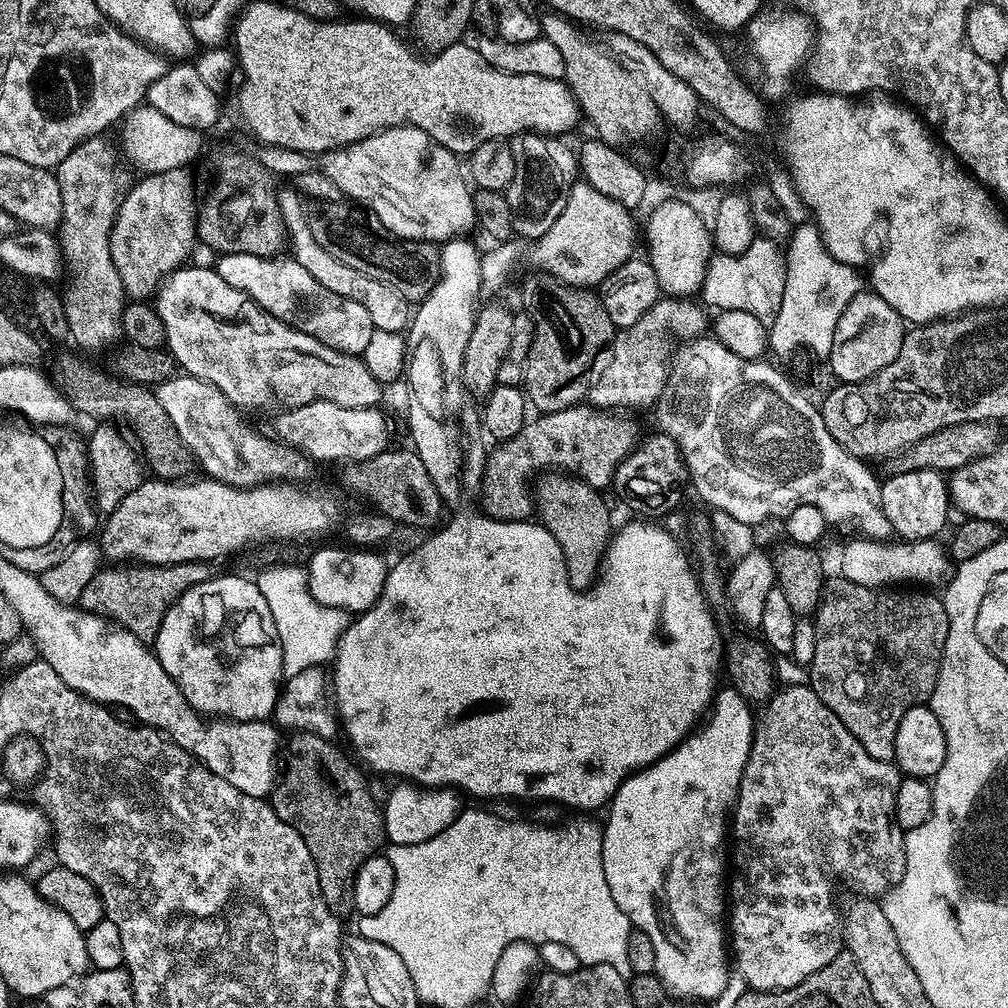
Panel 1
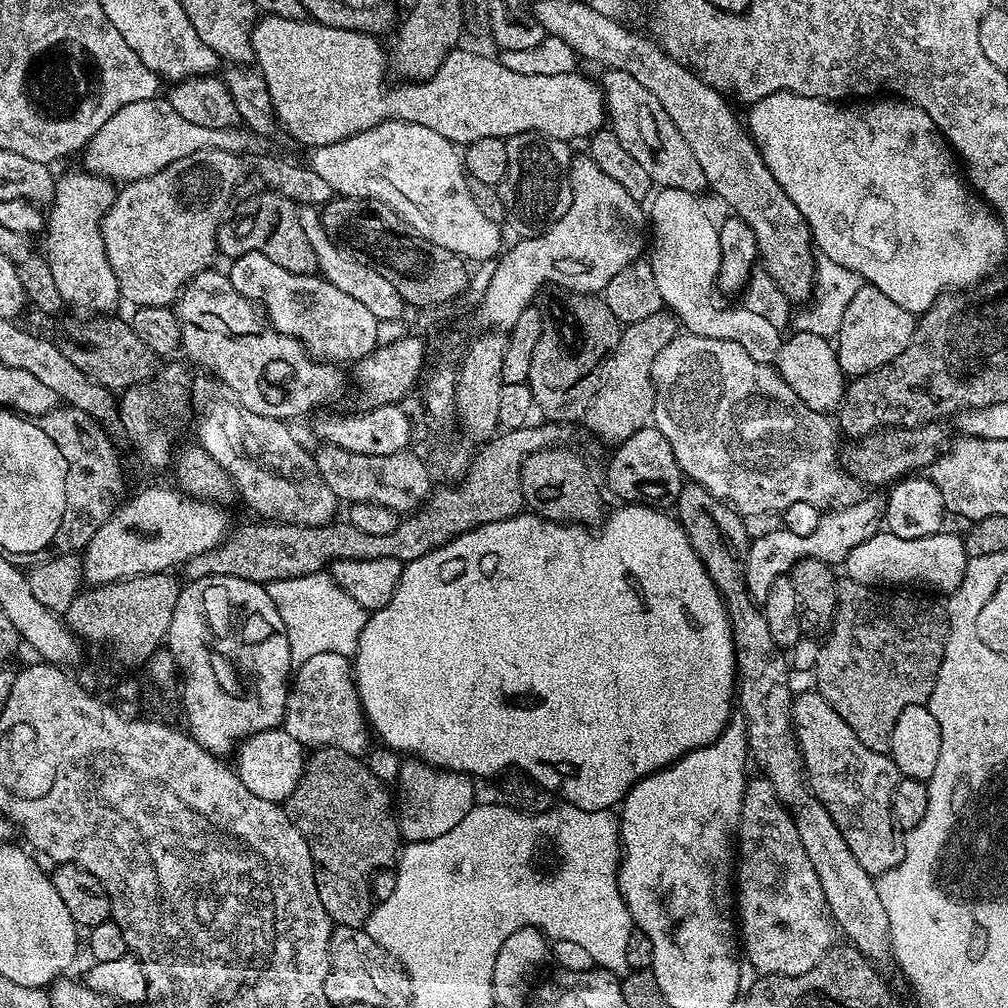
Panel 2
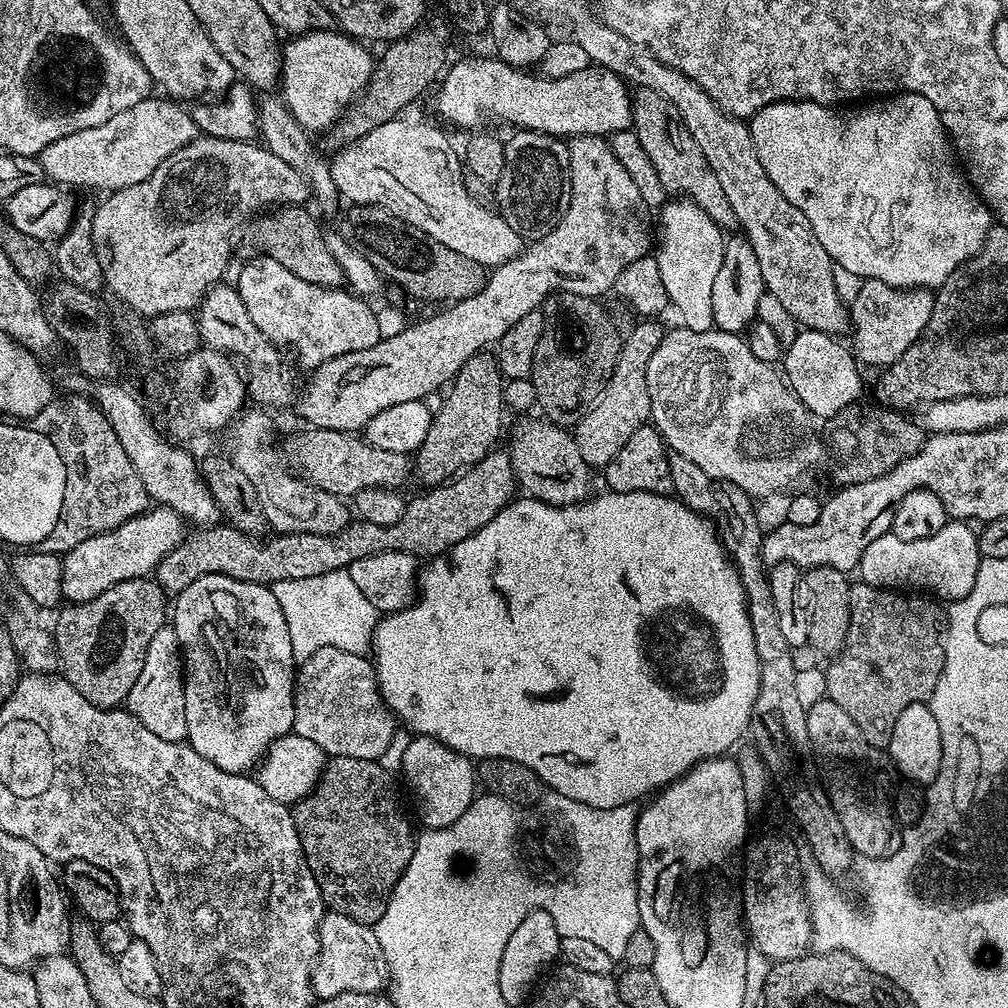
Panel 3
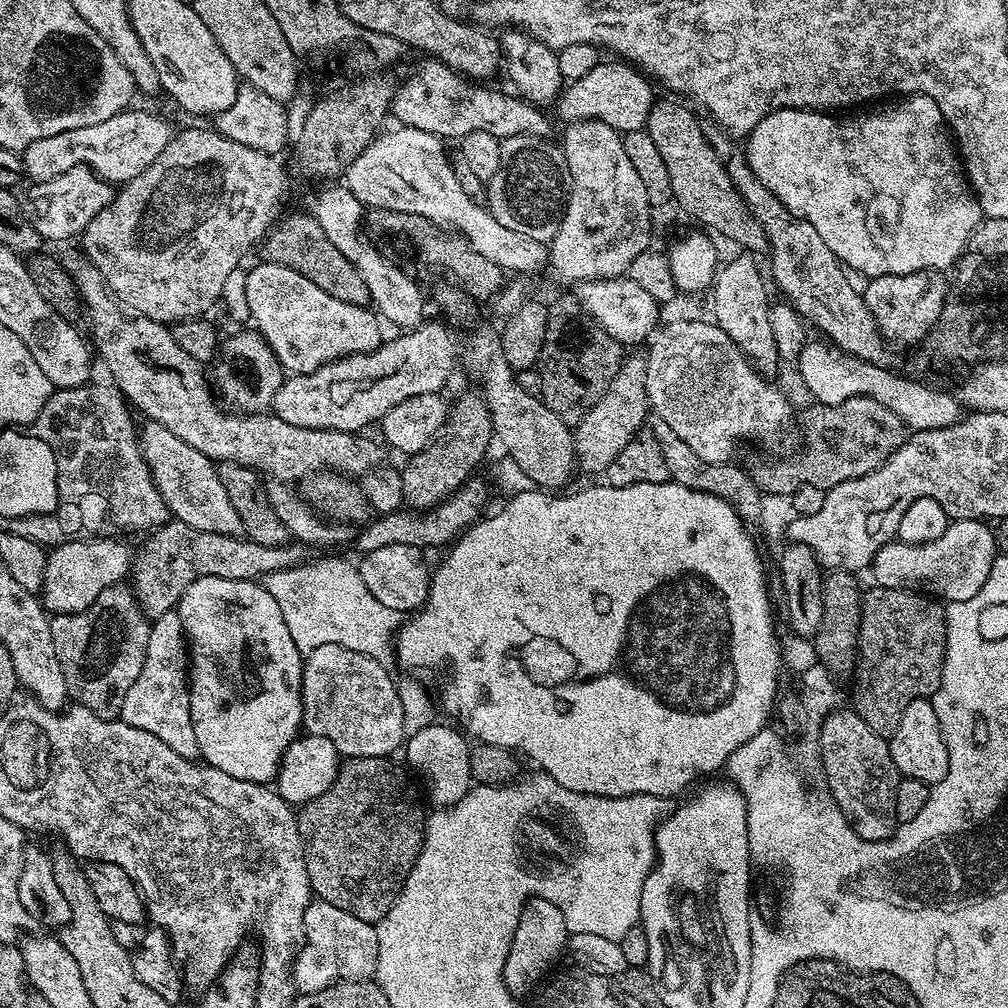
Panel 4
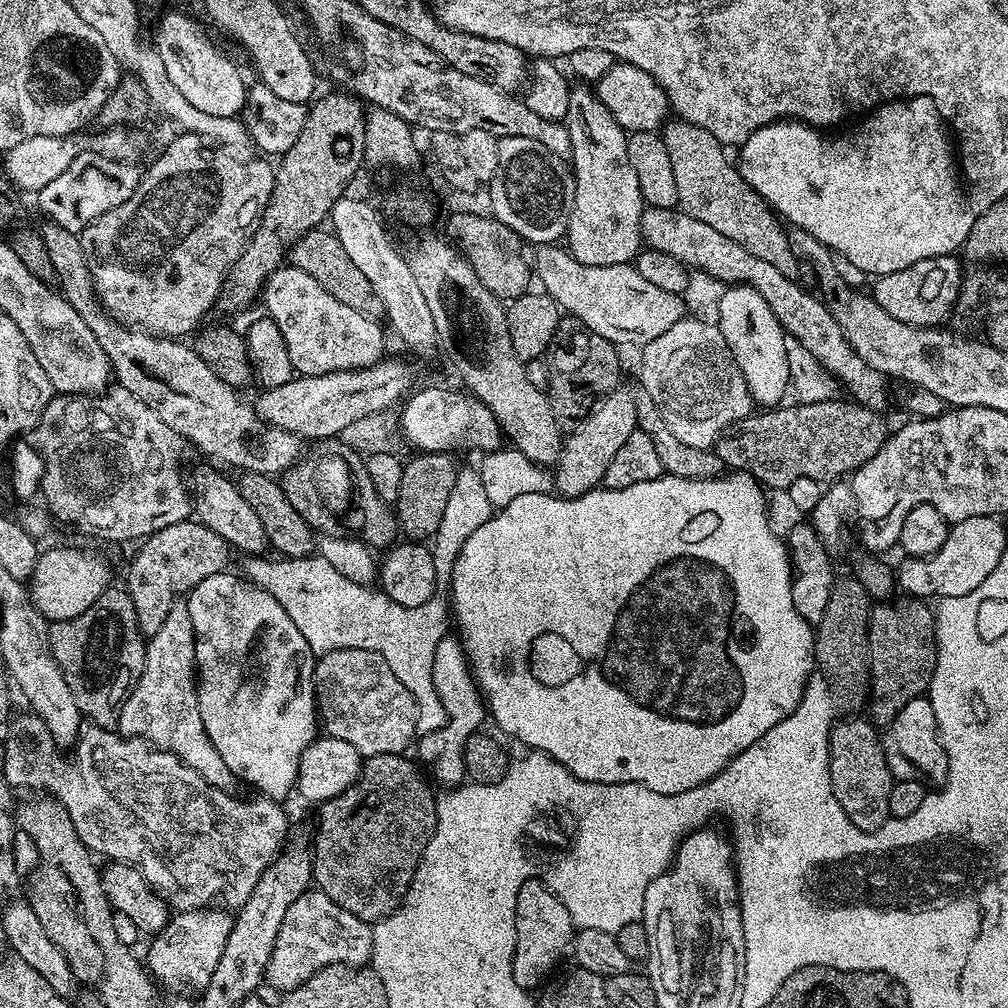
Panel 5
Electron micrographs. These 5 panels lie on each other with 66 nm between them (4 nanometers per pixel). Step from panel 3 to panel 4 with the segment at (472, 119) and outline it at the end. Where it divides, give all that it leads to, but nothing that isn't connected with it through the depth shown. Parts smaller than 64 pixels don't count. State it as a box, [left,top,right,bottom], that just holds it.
[554,58,654,134]

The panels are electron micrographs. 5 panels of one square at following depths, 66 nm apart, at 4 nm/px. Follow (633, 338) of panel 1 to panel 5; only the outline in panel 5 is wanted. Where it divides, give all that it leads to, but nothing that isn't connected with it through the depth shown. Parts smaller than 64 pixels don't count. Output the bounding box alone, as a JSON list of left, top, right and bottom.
[554,386,638,498]

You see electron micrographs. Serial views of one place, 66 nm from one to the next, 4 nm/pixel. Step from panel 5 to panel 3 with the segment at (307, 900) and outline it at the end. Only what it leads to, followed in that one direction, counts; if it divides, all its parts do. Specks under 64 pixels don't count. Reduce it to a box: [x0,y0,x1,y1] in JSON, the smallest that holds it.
[312,910,389,1000]

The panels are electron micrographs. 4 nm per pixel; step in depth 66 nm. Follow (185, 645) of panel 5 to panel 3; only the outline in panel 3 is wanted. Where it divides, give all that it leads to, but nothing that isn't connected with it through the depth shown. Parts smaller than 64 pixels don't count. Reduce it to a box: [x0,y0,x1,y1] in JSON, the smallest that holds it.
[126,626,188,742]

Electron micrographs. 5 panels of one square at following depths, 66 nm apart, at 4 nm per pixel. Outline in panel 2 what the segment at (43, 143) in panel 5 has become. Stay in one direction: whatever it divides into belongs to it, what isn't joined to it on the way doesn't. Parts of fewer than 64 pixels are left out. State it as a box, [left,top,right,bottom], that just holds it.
[82,98,265,182]

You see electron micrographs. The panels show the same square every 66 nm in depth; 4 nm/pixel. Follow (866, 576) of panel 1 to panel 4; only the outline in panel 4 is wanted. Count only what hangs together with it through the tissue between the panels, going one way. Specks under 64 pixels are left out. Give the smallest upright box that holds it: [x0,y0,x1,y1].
[870,519,997,603]

